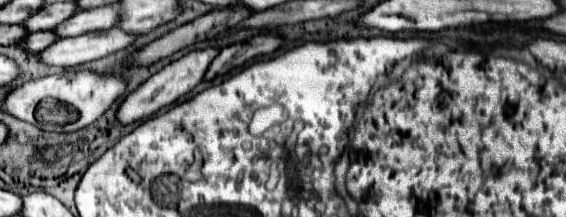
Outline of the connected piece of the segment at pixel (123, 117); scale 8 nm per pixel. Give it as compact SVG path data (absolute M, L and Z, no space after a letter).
M204 49L204 51L192 51L190 55L166 65L162 71L158 71L156 75L152 75L148 81L144 81L140 87L136 87L134 91L130 91L118 111L116 111L116 119L120 125L130 125L134 121L140 121L142 117L150 117L154 113L158 113L164 107L170 107L172 103L176 103L180 97L184 97L186 93L190 93L204 77L204 71L208 69L210 61L218 55L218 49Z

